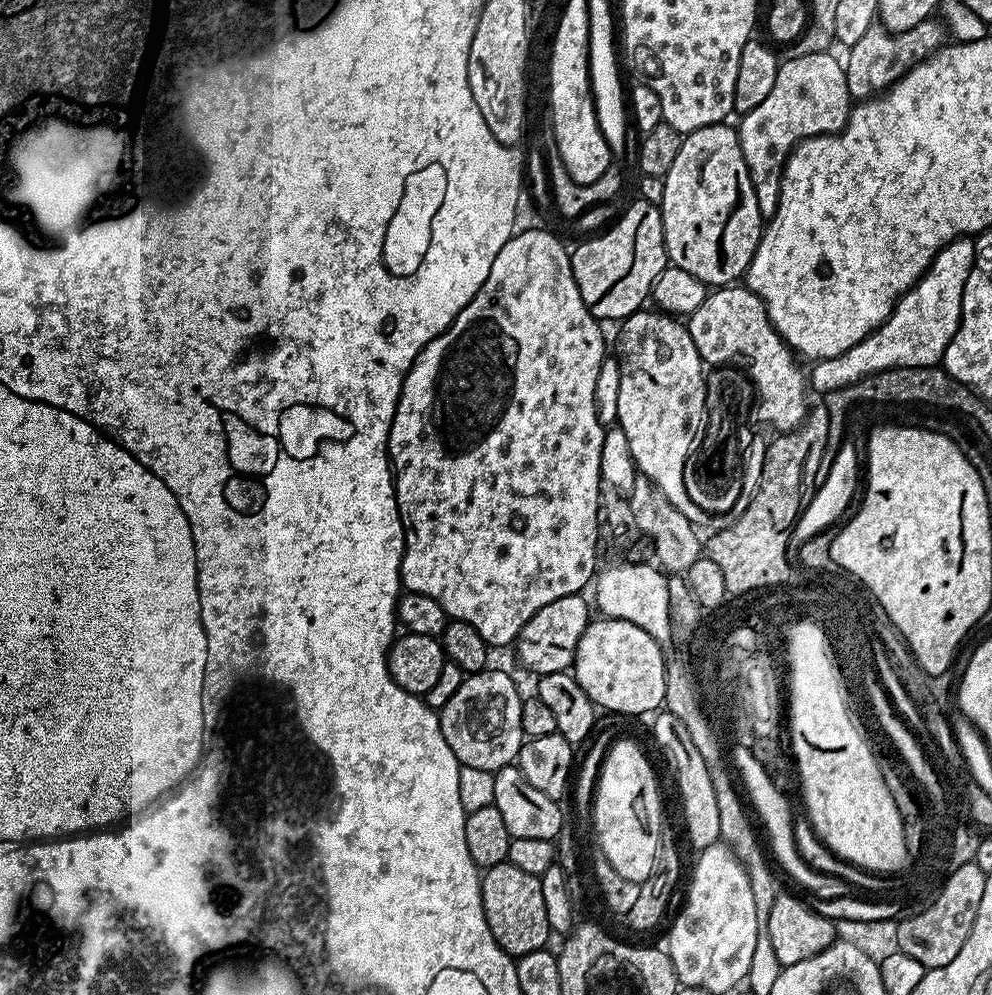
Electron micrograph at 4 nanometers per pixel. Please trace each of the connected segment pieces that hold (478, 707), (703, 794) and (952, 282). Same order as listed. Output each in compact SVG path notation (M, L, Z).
M489 666L482 672L465 675L450 702L438 709L442 738L446 738L460 765L496 773L519 757L520 747L525 742L523 704L520 688L510 673Z
M660 710L655 713L654 719L652 736L676 763L676 784L680 787L680 804L684 807L684 828L688 831L688 840L696 850L709 848L720 840L720 823L718 798L714 798L714 785L710 783L710 774L706 774L706 762L702 762L702 754L698 754L694 742L690 742L685 724L674 718L674 714Z
M961 238L949 242L934 258L916 287L900 297L884 324L879 324L869 336L862 338L858 346L850 346L850 350L834 358L817 360L811 365L811 391L821 394L839 392L859 380L865 380L867 376L891 368L930 368L939 365L950 338L954 338L960 325L962 294L966 290L966 278L970 278L970 270L974 266L975 253L975 239Z

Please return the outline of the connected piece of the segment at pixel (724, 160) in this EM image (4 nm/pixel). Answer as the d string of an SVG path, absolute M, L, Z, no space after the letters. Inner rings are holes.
M731 123L711 124L702 126L698 130L687 133L681 139L678 155L674 158L674 166L664 175L665 193L662 195L662 202L659 206L660 217L664 223L664 248L668 252L668 262L673 268L686 270L694 278L701 280L705 286L732 286L737 283L736 280L745 275L754 258L754 250L758 250L760 233L762 231L762 217L758 210L758 198L754 198L754 186L750 186L750 174L746 170L746 158L742 158L742 146L740 145L740 133L735 127L731 128Z

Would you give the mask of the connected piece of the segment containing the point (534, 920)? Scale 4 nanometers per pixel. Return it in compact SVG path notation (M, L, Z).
M507 862L495 864L481 875L480 893L486 922L502 950L519 958L549 943L546 901L542 899L542 882L538 876L526 874L526 870L518 870L518 866Z

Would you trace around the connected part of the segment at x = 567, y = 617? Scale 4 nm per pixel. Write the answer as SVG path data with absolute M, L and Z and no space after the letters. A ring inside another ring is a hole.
M577 594L558 598L558 602L550 602L550 606L542 606L542 610L538 610L538 614L534 614L534 618L530 618L530 622L526 622L526 626L520 631L514 651L530 671L536 672L537 677L566 672L575 665L578 642L590 623L588 604L584 598Z

